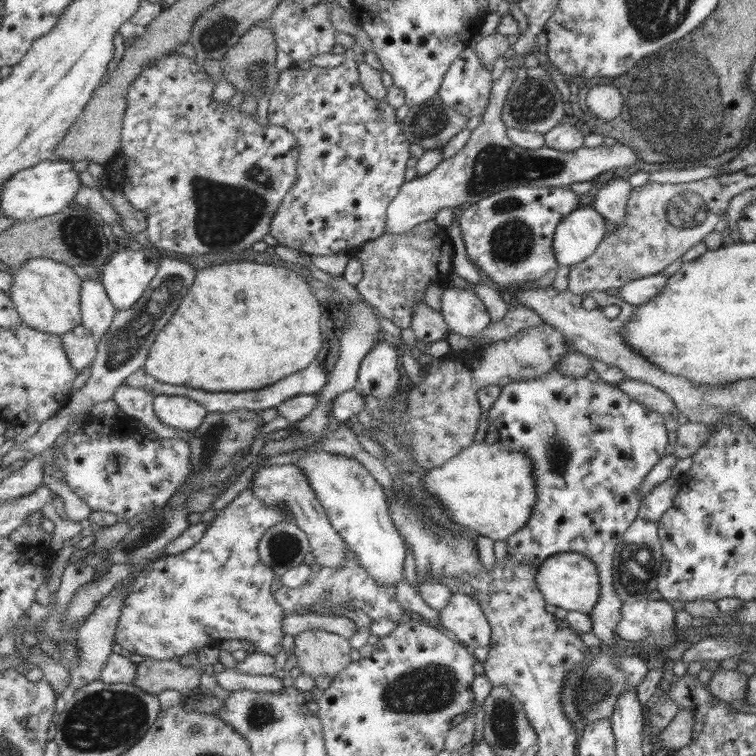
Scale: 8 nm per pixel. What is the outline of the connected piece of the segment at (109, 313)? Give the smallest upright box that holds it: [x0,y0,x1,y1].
[82,279,117,337]

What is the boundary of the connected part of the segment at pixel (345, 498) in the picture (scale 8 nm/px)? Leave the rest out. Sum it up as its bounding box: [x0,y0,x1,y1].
[298,452,407,584]

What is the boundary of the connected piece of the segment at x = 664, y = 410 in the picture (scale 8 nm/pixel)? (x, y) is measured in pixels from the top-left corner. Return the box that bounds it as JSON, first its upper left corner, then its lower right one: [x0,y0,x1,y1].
[614,378,676,417]

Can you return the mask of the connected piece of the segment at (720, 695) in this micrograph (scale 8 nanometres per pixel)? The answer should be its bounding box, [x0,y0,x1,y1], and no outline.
[706,668,748,704]

